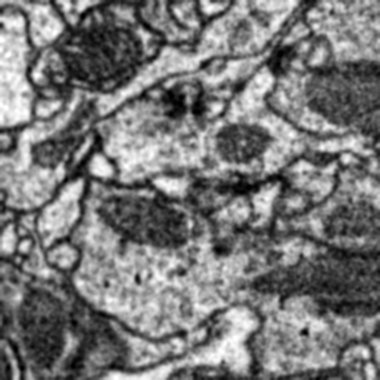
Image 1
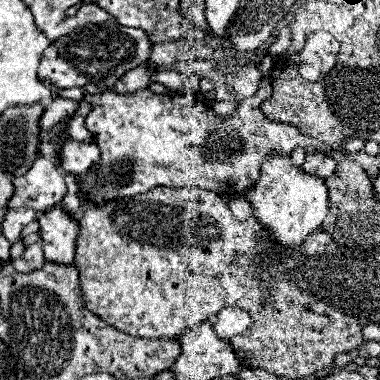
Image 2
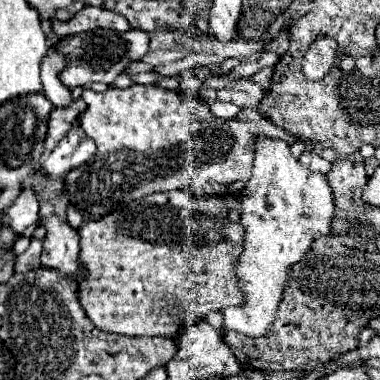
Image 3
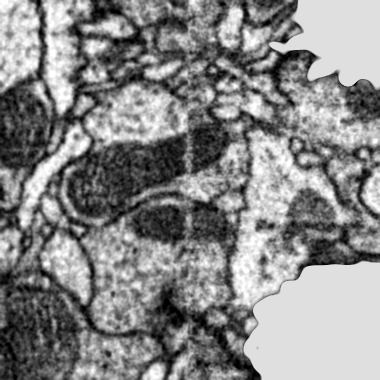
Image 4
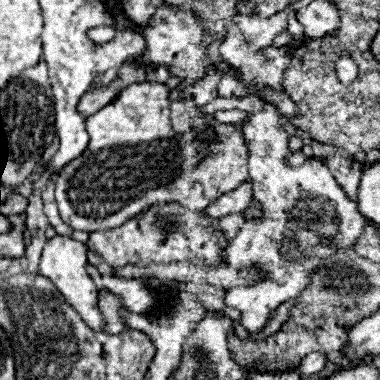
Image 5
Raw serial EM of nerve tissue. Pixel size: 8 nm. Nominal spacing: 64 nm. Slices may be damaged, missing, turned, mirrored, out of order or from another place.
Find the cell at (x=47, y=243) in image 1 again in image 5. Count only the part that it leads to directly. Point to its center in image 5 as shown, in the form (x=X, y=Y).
(x=64, y=261)

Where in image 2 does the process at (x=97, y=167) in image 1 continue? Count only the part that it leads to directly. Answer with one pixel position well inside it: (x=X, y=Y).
(x=77, y=157)

